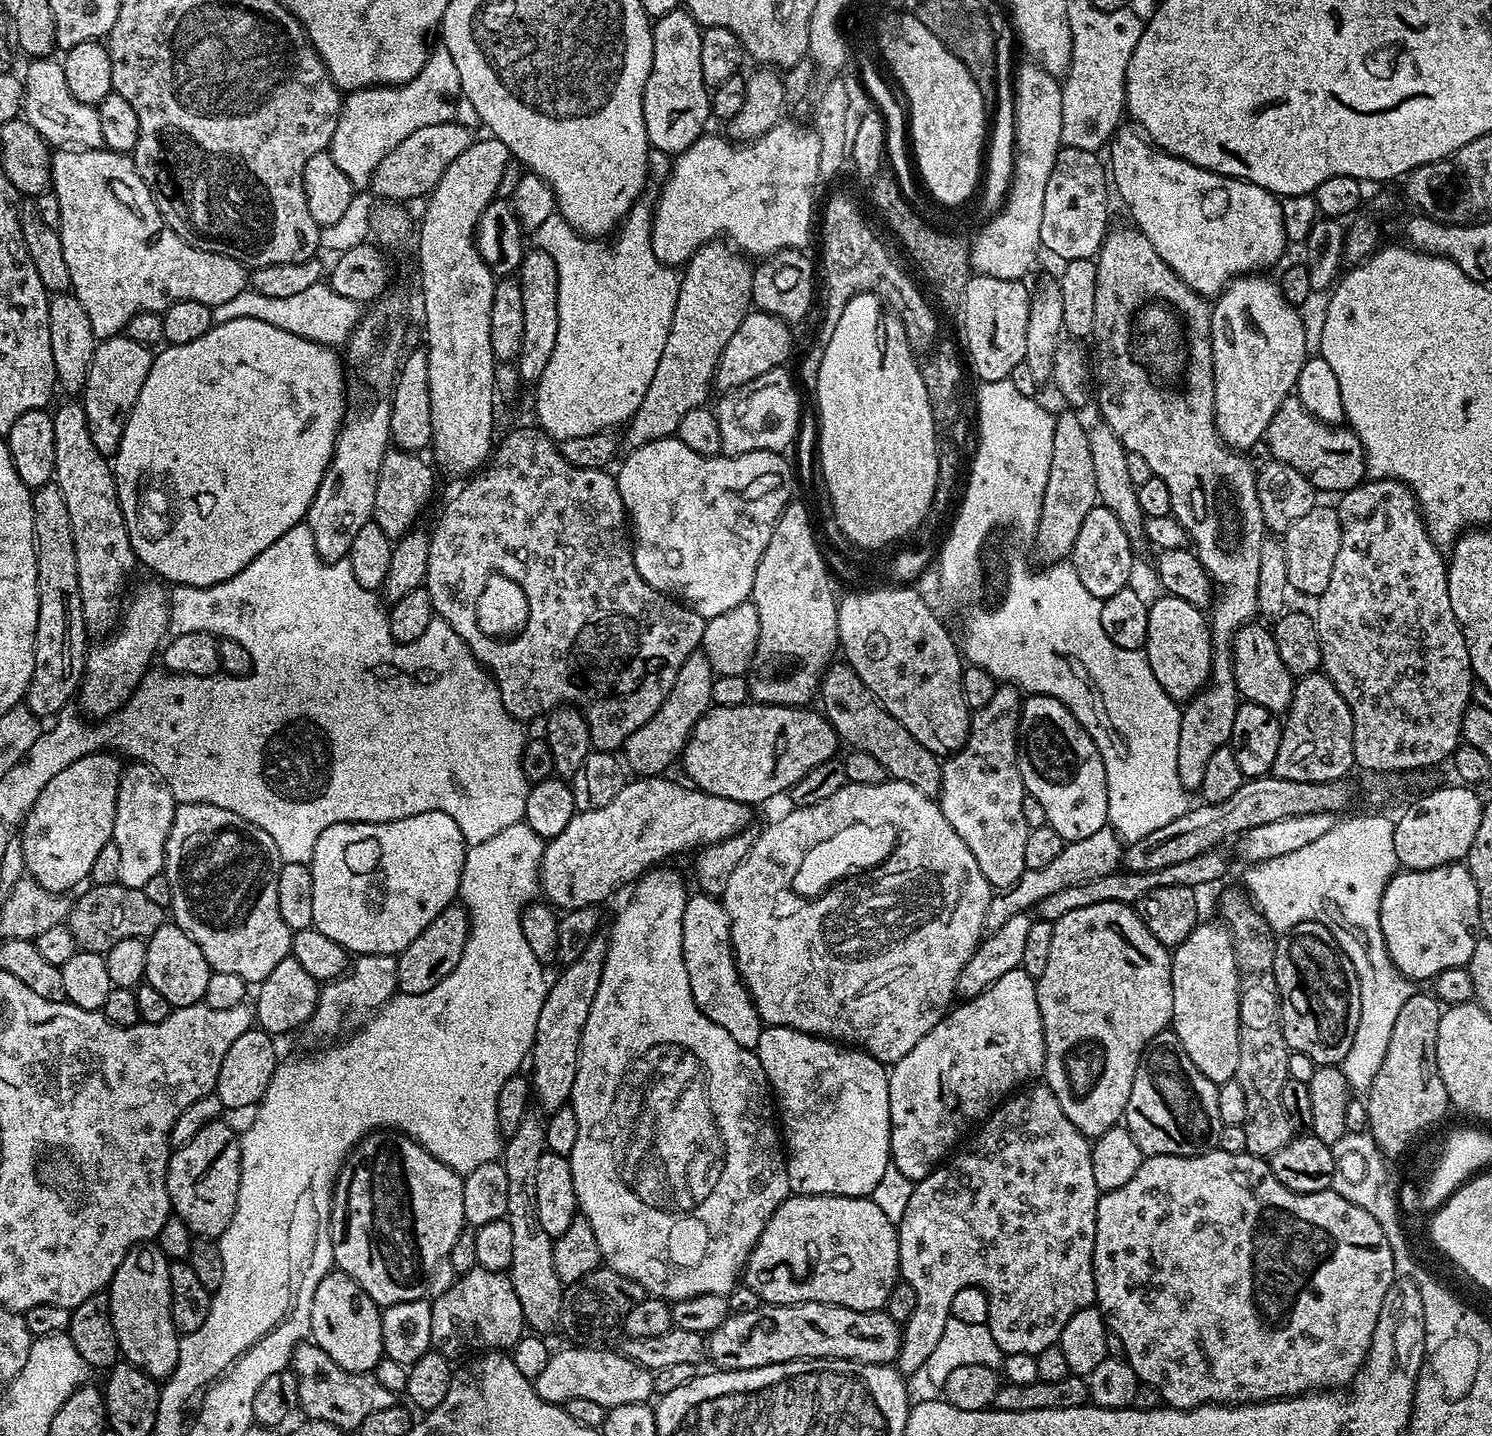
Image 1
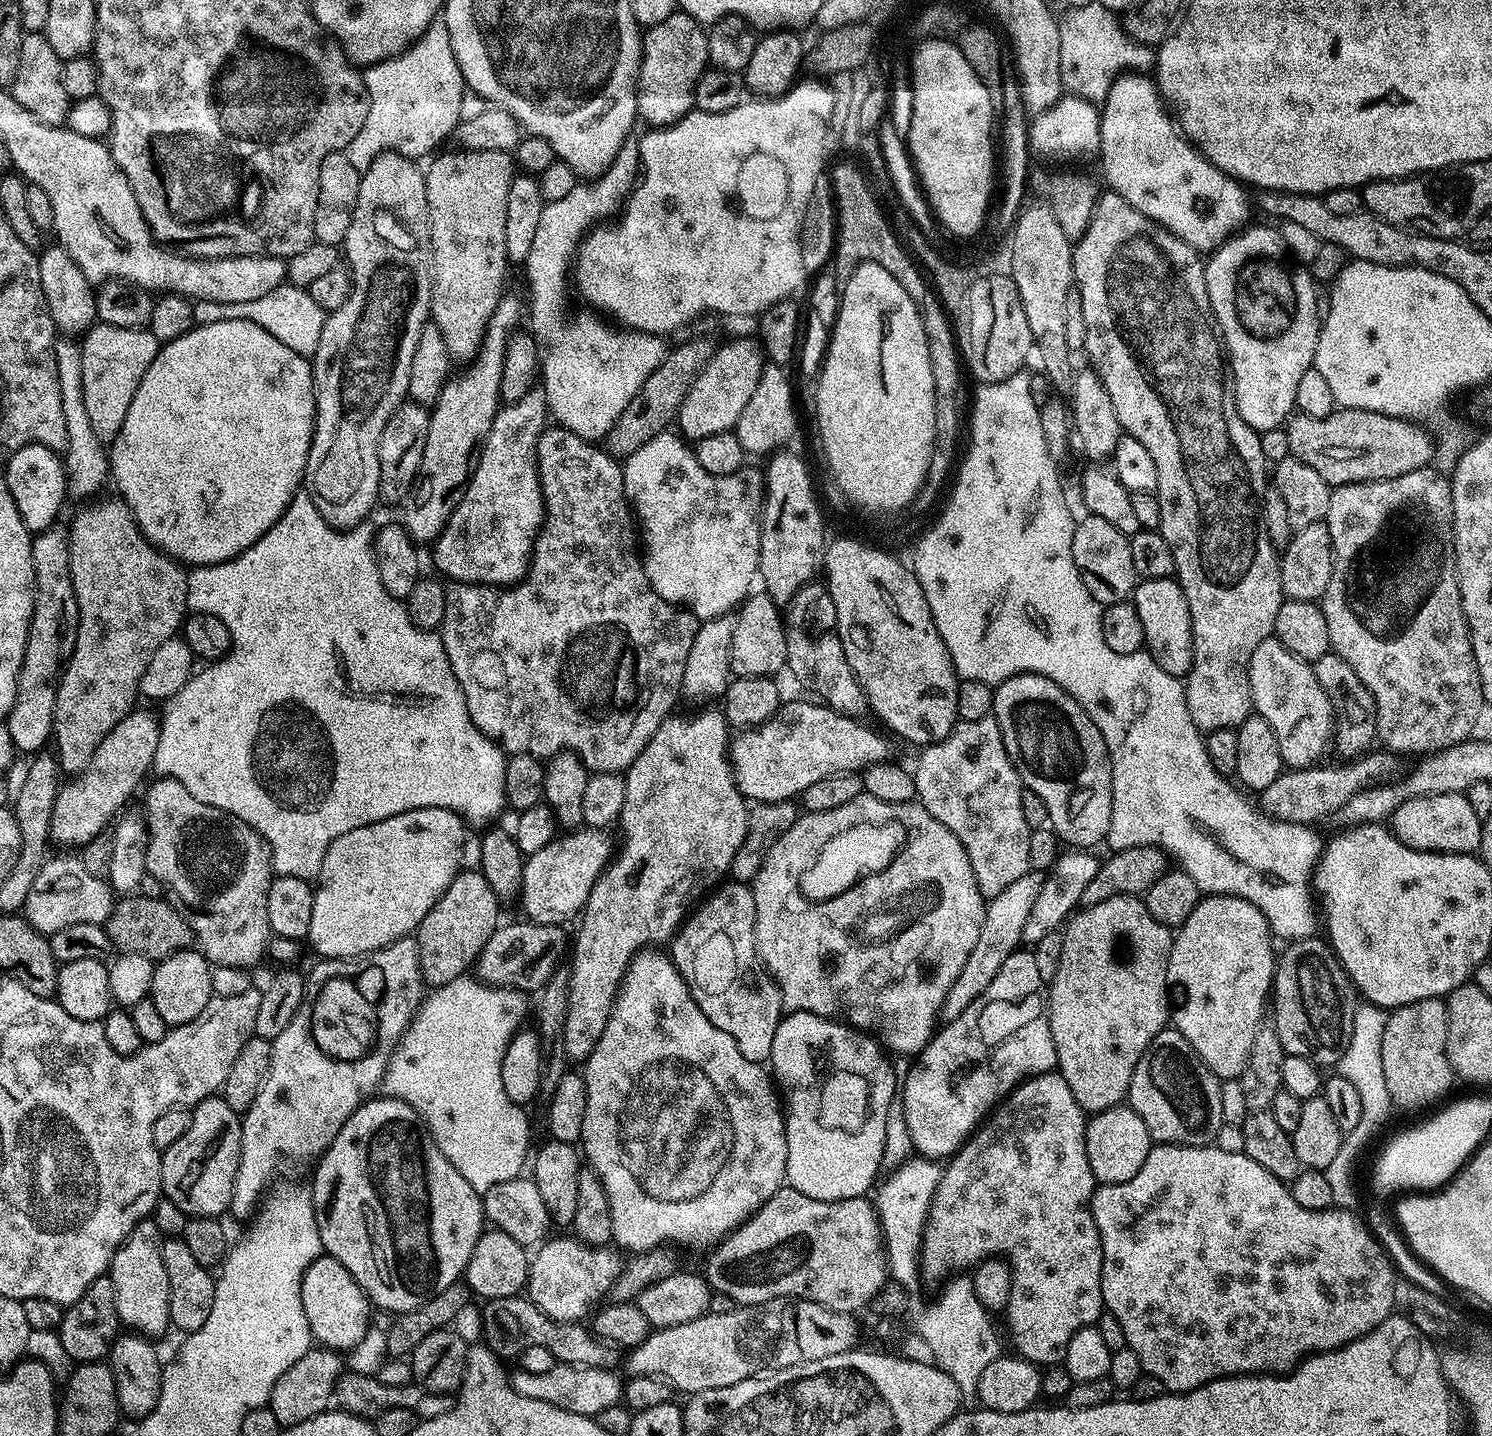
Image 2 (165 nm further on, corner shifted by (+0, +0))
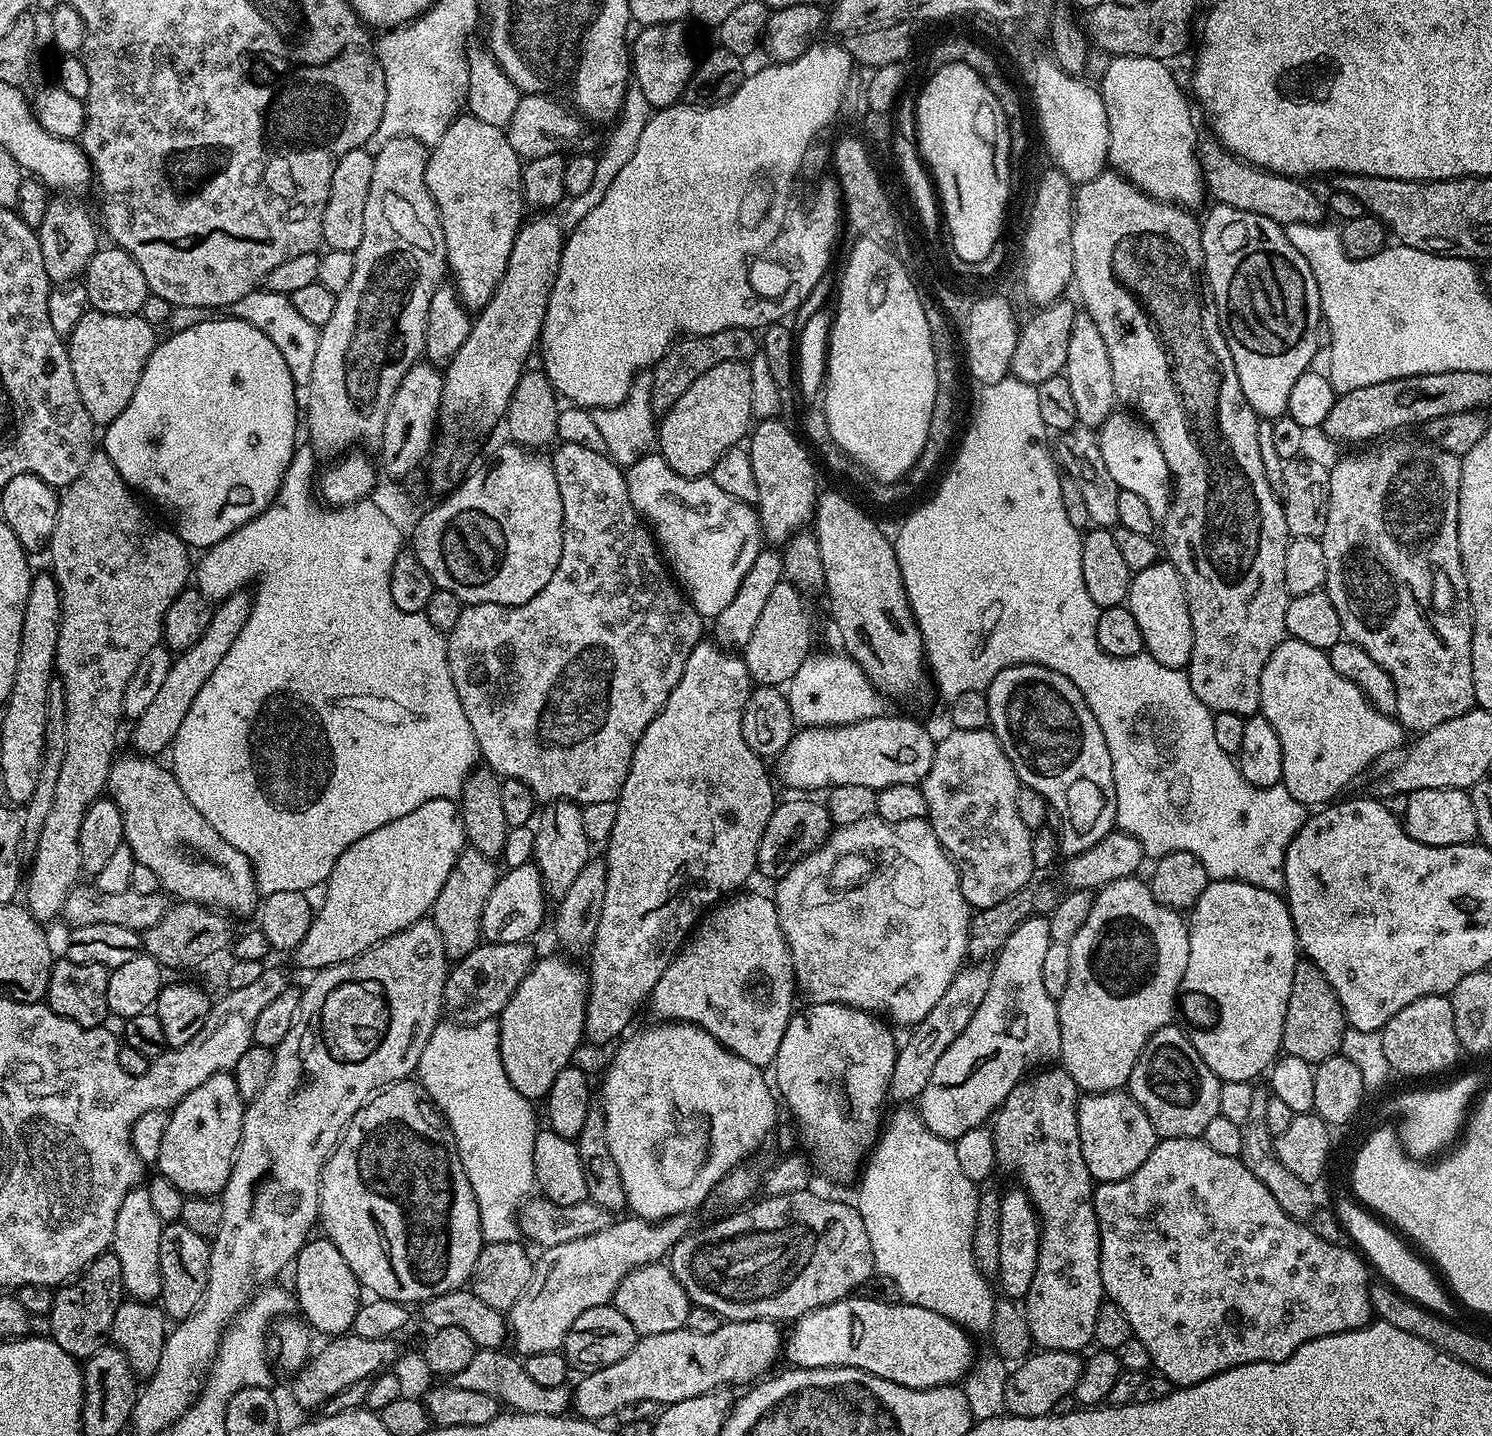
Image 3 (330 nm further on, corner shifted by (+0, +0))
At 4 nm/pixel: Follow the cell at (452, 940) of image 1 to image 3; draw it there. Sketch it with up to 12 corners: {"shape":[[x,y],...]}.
{"shape":[[470,846],[432,904],[449,961],[481,943],[498,871]]}

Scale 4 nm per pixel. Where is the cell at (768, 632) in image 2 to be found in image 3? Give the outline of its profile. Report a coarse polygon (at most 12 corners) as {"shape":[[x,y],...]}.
{"shape":[[774,586],[742,650],[760,686],[784,686],[813,651],[805,593]]}

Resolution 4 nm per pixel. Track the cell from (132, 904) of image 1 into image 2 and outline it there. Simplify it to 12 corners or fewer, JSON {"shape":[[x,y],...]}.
{"shape":[[128,894],[102,927],[117,953],[185,951],[190,926],[167,899]]}

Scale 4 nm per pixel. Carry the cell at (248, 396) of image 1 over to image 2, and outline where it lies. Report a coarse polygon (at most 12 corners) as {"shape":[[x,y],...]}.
{"shape":[[249,320],[163,345],[110,444],[184,566],[301,491],[309,357]]}

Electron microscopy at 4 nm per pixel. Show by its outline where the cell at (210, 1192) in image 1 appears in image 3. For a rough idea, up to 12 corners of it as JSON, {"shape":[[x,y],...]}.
{"shape":[[214,1074],[168,1112],[159,1175],[219,1197],[246,1101]]}

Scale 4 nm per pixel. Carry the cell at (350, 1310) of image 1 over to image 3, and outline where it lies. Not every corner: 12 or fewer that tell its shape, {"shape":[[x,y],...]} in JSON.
{"shape":[[309,1239],[294,1300],[313,1333],[345,1335],[362,1303],[338,1246]]}

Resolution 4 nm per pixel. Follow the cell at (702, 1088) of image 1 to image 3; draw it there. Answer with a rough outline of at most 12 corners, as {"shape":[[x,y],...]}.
{"shape":[[696,1024],[619,1041],[598,1088],[643,1220],[692,1212],[777,1127]]}

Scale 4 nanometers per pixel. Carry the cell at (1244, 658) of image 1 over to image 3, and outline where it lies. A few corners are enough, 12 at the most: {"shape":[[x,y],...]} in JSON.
{"shape":[[1285,638],[1260,712],[1284,789],[1335,801],[1406,730],[1334,666]]}

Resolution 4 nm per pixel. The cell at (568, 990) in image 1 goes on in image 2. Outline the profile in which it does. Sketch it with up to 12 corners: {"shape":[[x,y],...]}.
{"shape":[[720,710],[626,770],[624,845],[578,920],[588,1060],[632,957],[729,875],[749,805]]}

